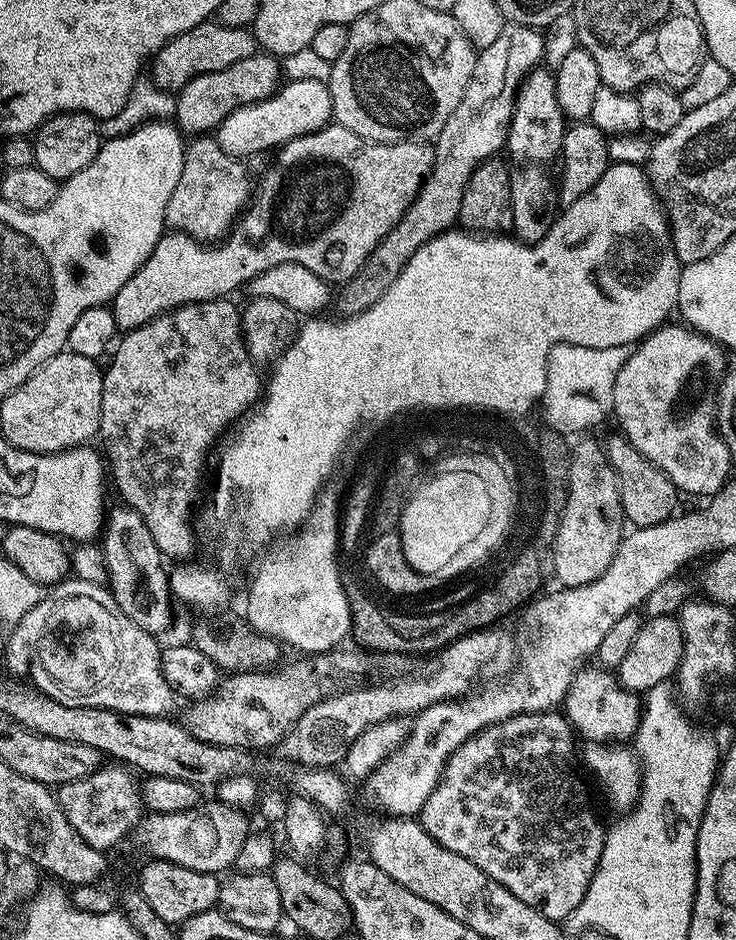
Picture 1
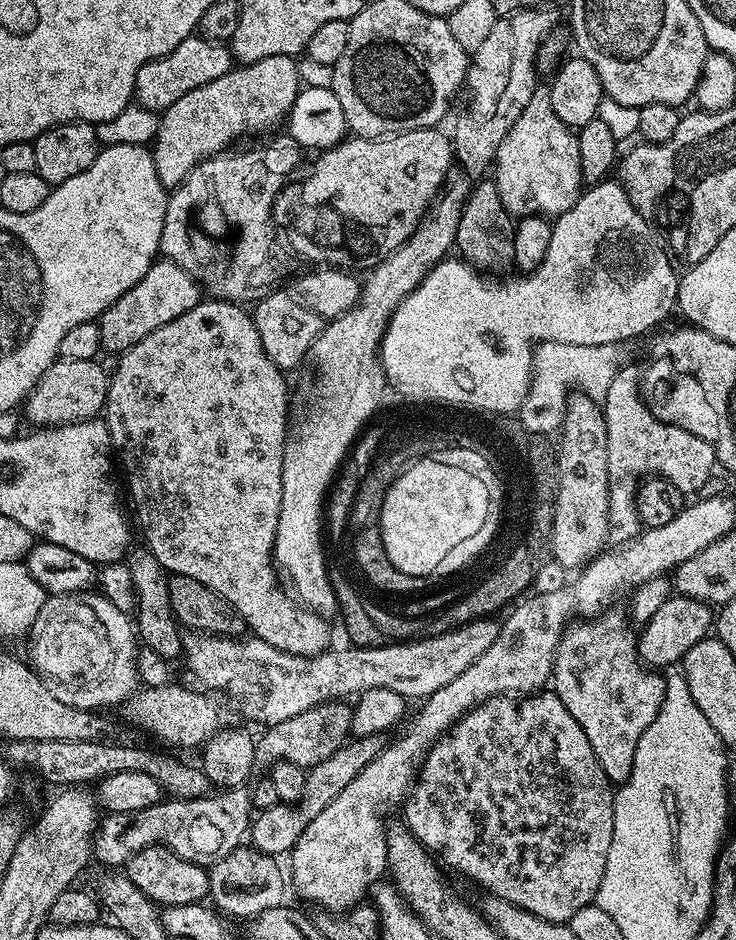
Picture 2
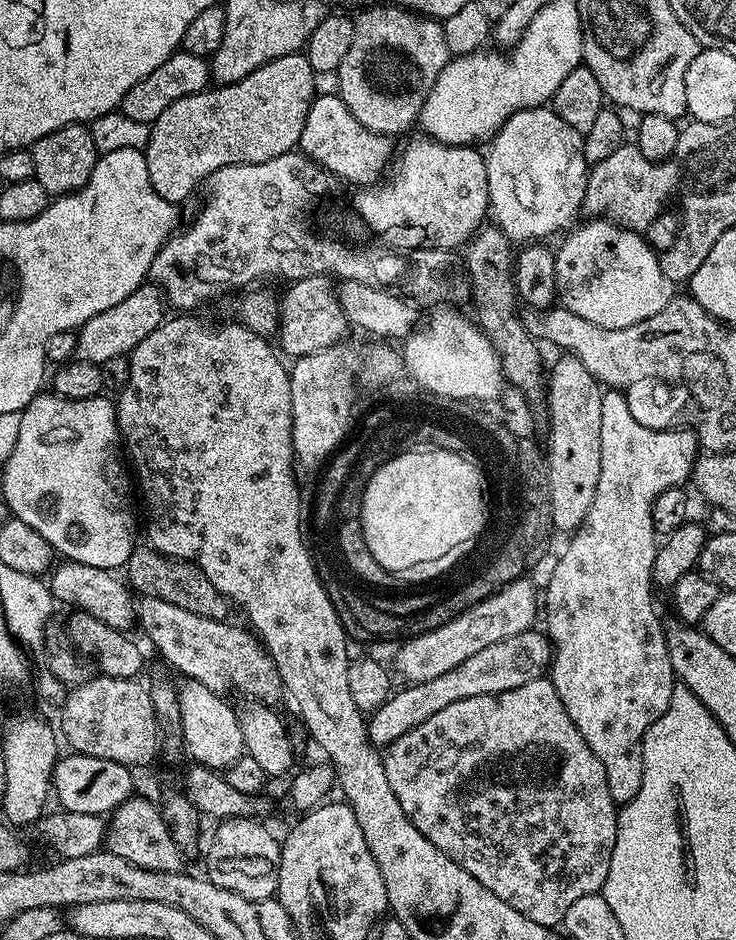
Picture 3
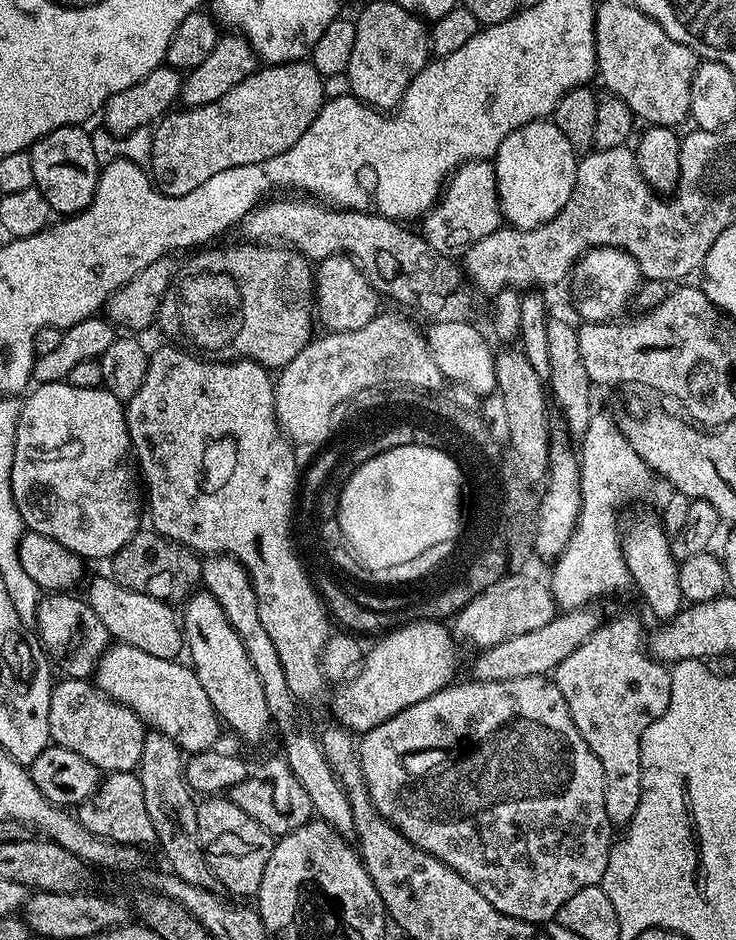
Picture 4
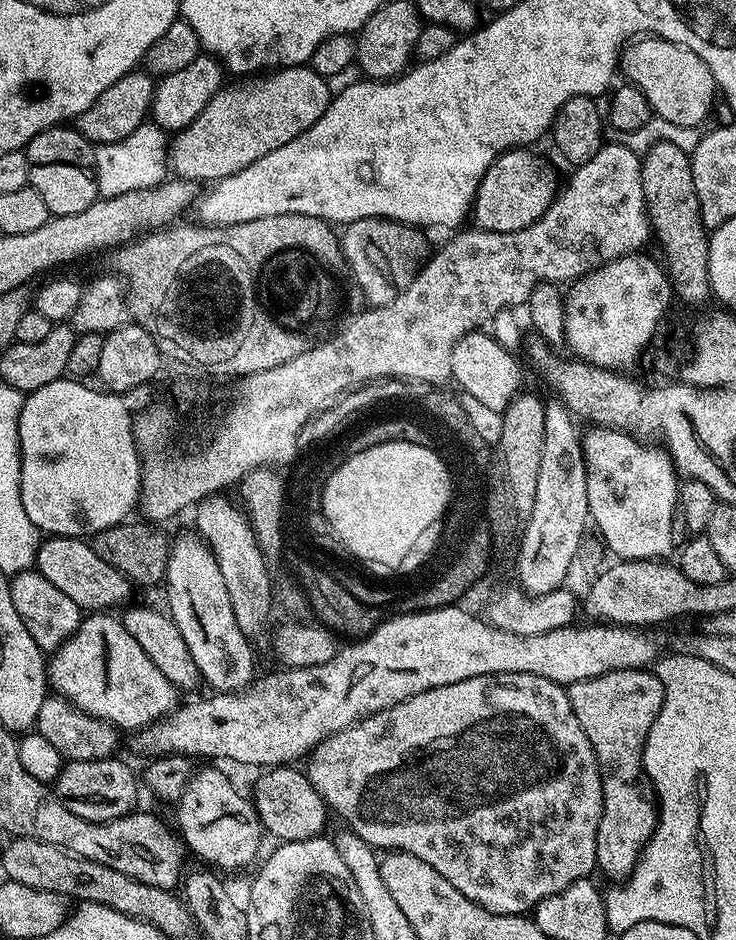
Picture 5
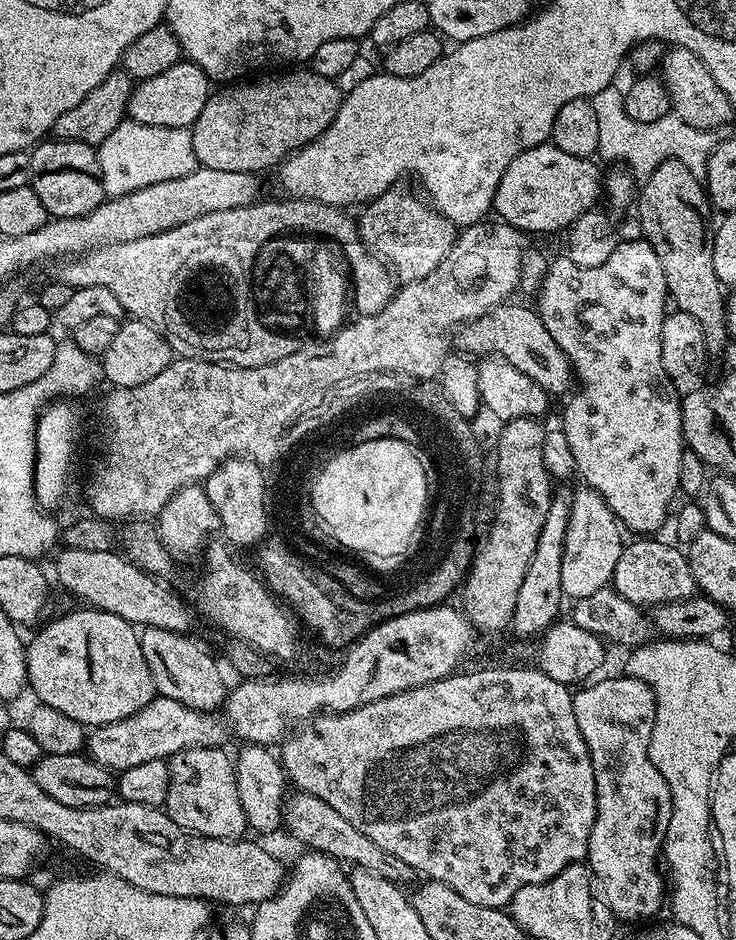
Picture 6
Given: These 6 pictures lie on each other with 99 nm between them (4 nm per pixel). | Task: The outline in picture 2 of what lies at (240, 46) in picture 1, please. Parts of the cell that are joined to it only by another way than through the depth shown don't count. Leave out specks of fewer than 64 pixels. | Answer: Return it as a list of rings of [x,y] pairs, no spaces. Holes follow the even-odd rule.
[[[199,34],[187,36],[182,42],[178,42],[178,46],[174,46],[174,50],[170,50],[170,54],[146,62],[146,66],[138,70],[135,103],[159,114],[174,106],[174,102],[178,102],[182,94],[190,94],[190,90],[198,90],[198,86],[206,86],[206,82],[222,78],[222,74],[233,67],[232,49],[227,43],[206,40]]]

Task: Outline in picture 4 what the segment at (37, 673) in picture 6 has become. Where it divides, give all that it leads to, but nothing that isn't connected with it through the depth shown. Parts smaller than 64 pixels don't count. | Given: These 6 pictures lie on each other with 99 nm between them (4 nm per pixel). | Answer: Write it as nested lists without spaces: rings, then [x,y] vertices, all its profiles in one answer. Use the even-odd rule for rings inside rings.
[[[116,642],[100,655],[94,683],[111,700],[134,710],[149,729],[166,733],[185,753],[215,749],[222,721],[210,698],[206,698],[206,690],[202,690],[198,674],[187,663],[180,663],[179,659],[154,658],[154,654],[138,646]]]

